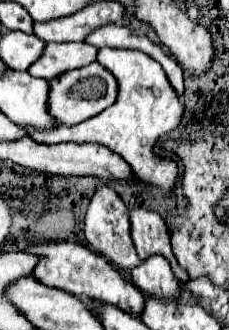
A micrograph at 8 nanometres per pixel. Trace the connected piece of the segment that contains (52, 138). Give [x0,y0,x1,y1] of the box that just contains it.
[23,47,183,191]

